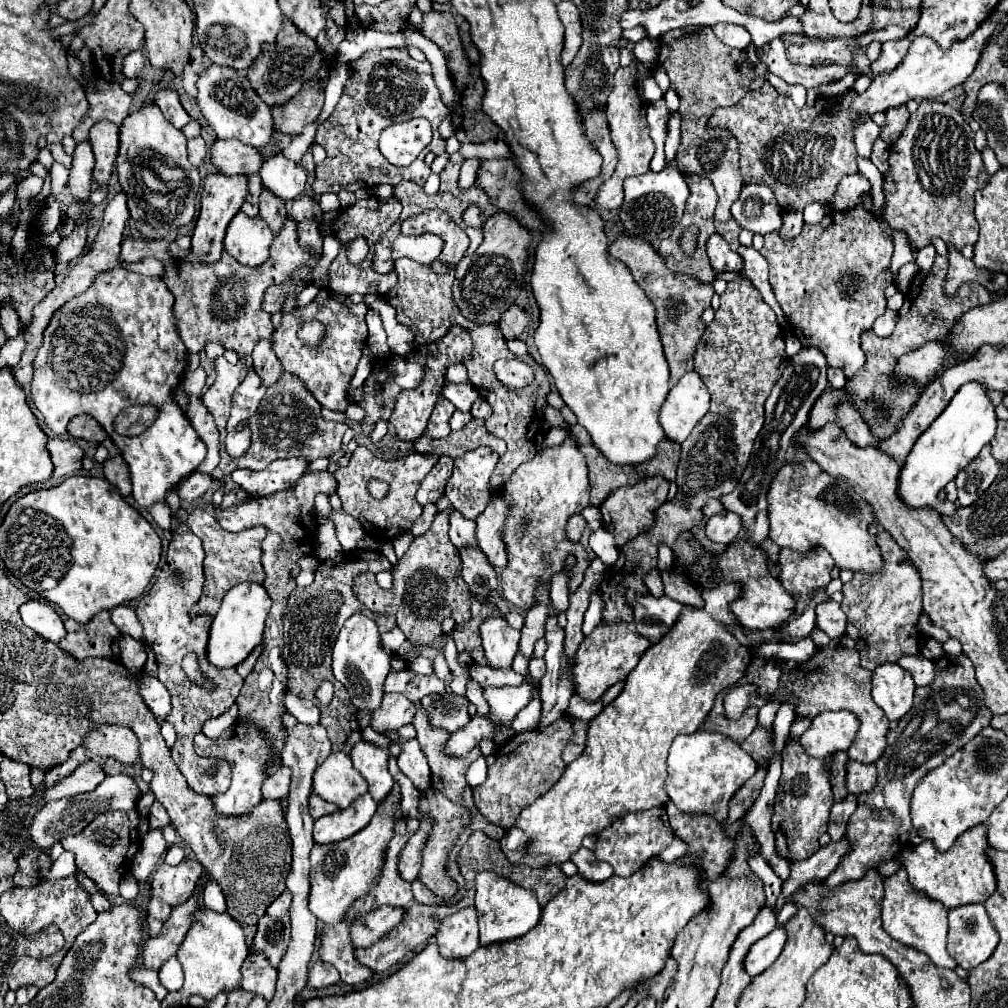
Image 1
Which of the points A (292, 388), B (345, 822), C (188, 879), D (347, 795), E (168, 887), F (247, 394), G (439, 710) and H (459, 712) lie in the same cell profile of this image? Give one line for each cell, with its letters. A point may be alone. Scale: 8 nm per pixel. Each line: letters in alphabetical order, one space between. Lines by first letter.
A
B
C E
D
F
G H

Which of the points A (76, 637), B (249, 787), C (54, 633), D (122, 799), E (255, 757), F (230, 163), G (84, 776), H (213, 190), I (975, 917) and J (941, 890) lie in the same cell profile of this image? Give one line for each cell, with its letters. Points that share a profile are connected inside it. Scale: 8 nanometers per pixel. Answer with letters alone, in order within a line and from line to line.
A
B E
C
D
F
G
H
I
J

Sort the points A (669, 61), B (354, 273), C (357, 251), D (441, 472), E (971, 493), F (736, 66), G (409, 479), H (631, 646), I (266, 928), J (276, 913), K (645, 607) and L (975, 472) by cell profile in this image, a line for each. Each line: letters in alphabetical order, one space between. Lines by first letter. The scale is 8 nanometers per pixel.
A F
B
C
D
E L
G
H
I J
K

